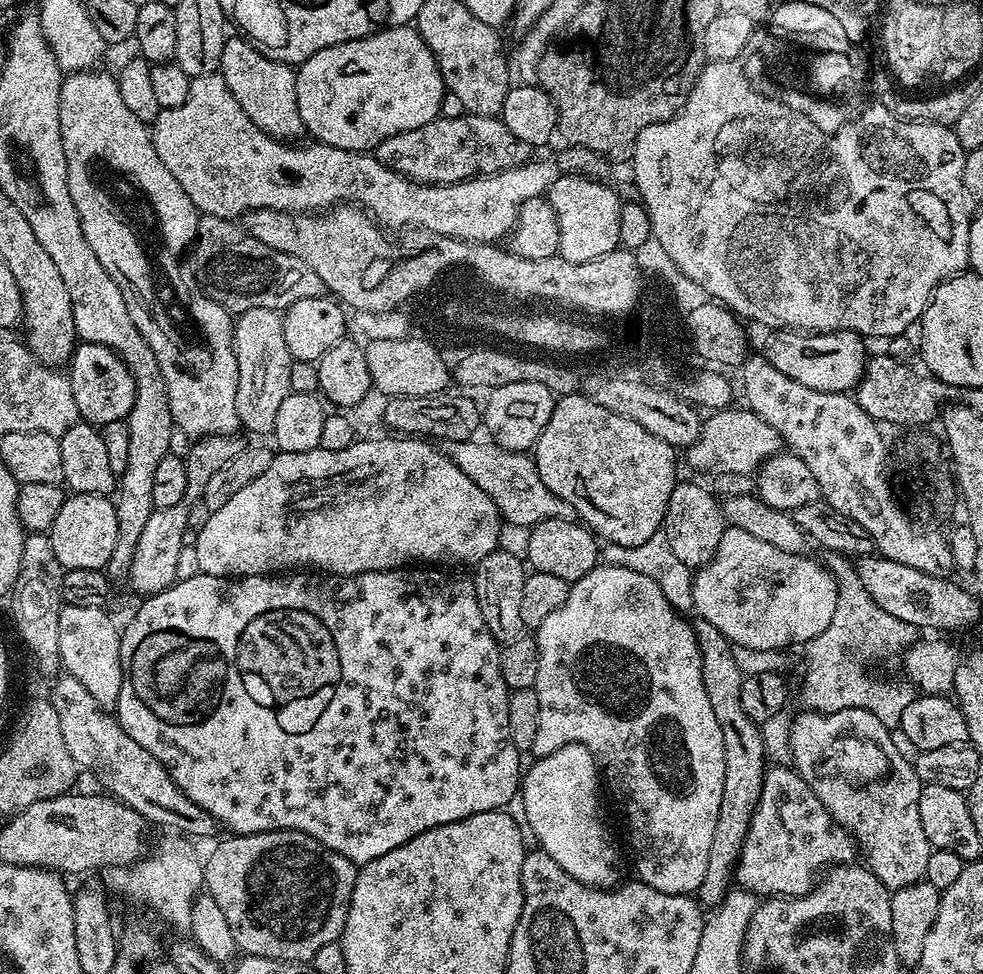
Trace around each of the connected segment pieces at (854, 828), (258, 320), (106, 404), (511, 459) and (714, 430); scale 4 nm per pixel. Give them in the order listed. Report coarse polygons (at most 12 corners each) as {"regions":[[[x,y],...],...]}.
{"regions":[[[865,708],[791,717],[794,771],[882,886],[934,849],[922,781]],[[275,308],[239,313],[232,329],[245,433],[271,433],[294,388]],[[77,343],[66,368],[80,420],[127,421],[136,383],[114,350]],[[480,438],[442,451],[507,523],[536,523],[536,461]],[[747,407],[713,411],[686,449],[707,474],[752,474],[781,451]]]}

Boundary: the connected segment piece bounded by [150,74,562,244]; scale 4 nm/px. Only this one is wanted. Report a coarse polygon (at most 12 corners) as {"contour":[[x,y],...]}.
{"contour":[[223,76],[150,125],[197,213],[316,214],[496,244],[562,172],[423,184],[258,130]]}

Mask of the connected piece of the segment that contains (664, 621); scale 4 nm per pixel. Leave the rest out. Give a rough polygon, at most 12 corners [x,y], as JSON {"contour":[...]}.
{"contour":[[600,562],[534,632],[531,755],[586,746],[694,894],[726,778],[695,627]]}

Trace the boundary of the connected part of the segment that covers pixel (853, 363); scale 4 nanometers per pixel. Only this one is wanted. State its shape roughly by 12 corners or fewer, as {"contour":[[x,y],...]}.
{"contour":[[772,330],[762,355],[812,390],[851,393],[856,332]]}

